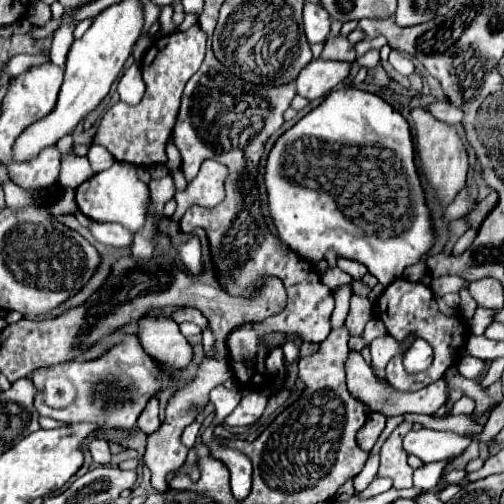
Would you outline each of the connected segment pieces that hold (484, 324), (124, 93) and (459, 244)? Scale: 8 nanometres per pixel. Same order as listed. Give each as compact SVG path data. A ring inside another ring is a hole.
M478 307L470 321L471 331L474 335L483 335L486 328L493 322L495 309Z
M134 63L130 69L126 69L124 75L120 77L118 95L128 105L140 103L140 99L144 95L144 81L142 81L142 73L140 73L140 65L138 63Z
M468 229L468 231L466 231L466 233L456 241L452 253L462 253L462 251L466 251L466 249L472 245L474 239L476 239L476 231L474 231L474 229Z

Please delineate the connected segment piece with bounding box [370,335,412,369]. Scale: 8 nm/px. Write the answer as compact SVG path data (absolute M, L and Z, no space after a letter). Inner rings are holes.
M390 335L374 339L374 343L370 343L370 355L372 355L372 365L378 369L386 369L386 363L396 355L396 353L404 353L406 347L412 343L412 337L406 343L398 343L396 339L392 339Z

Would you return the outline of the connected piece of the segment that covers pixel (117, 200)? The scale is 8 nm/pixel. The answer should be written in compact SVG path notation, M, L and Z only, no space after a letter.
M116 161L110 169L96 173L92 179L88 179L86 183L82 183L76 189L76 203L78 209L92 221L98 223L120 223L126 229L130 229L132 233L136 233L144 221L146 221L146 209L148 209L148 187L146 183L142 183L136 175L136 167L128 165L128 163L120 163Z

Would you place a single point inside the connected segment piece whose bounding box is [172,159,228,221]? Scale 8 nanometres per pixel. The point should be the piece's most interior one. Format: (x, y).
(207, 189)

